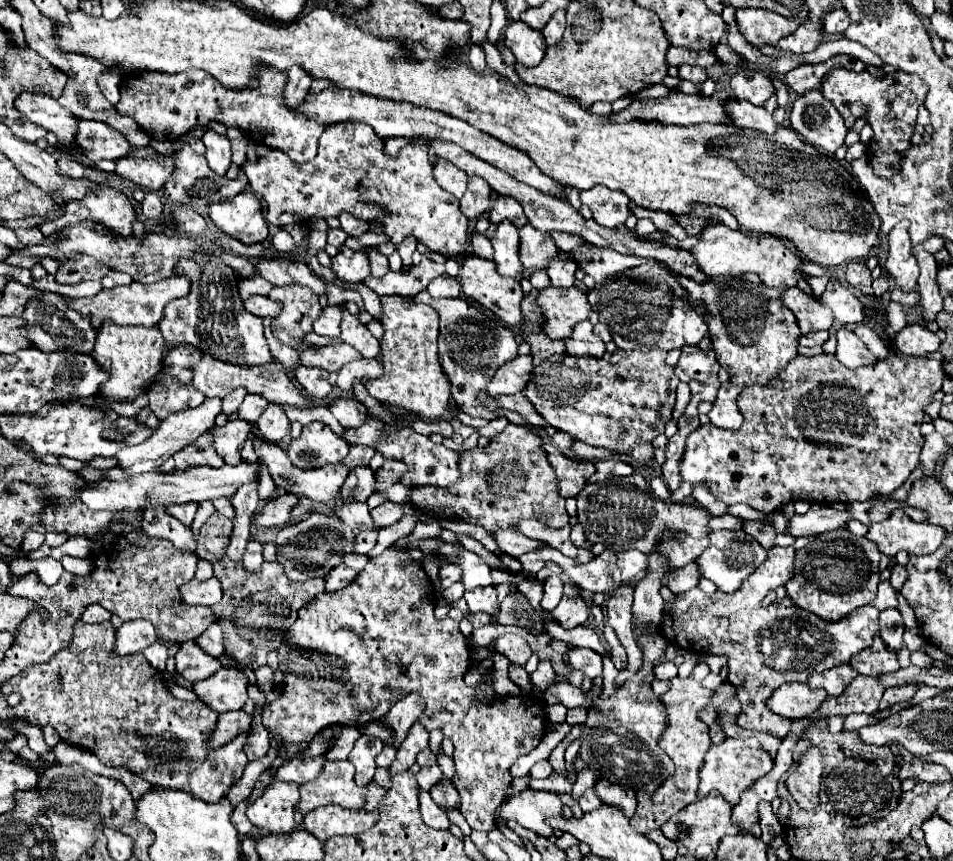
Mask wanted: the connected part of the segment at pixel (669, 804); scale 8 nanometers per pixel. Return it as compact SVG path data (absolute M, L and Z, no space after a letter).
M681 677L669 681L669 691L663 693L659 699L667 711L667 727L659 739L659 747L673 759L675 773L665 779L653 793L637 791L637 811L631 817L631 825L637 833L647 835L653 829L659 829L665 821L669 821L677 811L687 807L691 801L697 799L697 785L699 785L699 769L703 765L703 755L711 747L709 727L697 719L699 707L713 695L711 689L705 689L701 683Z

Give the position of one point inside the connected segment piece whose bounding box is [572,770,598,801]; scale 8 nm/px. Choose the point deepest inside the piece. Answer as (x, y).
(586, 779)

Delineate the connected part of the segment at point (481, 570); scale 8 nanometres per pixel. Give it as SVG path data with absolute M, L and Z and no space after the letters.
M459 543L445 545L443 553L447 553L449 557L455 557L455 565L463 569L463 585L467 591L471 591L475 587L493 585L491 569L485 565L485 561L479 555L463 549Z

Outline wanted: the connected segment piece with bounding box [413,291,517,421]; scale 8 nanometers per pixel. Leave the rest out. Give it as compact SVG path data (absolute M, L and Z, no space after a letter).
M421 291L413 301L427 303L439 313L439 361L451 381L451 397L457 407L471 417L497 419L497 411L491 411L489 405L479 399L479 393L487 391L491 377L503 363L517 357L517 335L513 329L505 327L493 313L469 305L465 299L433 299L427 291Z

